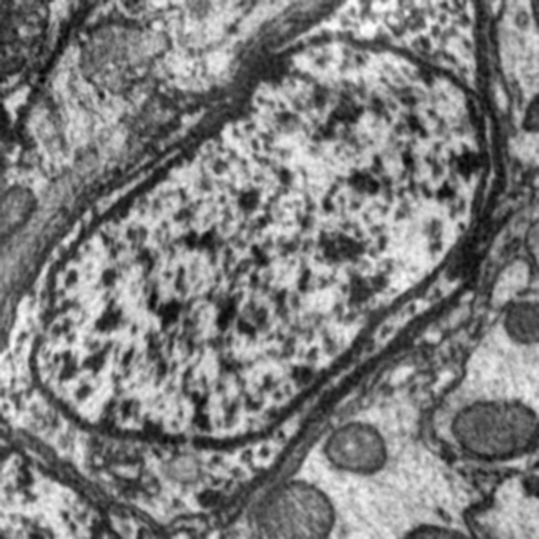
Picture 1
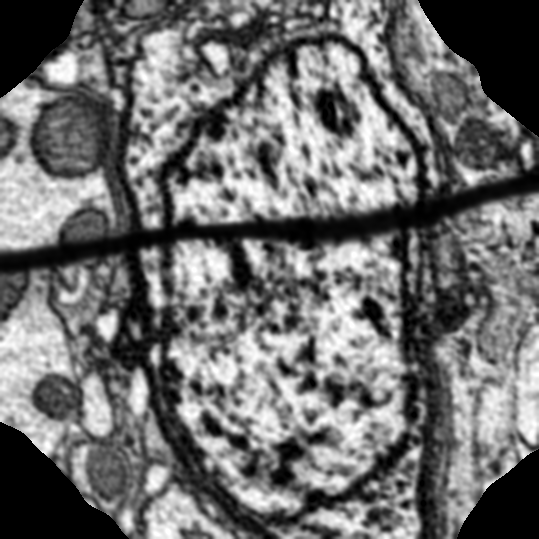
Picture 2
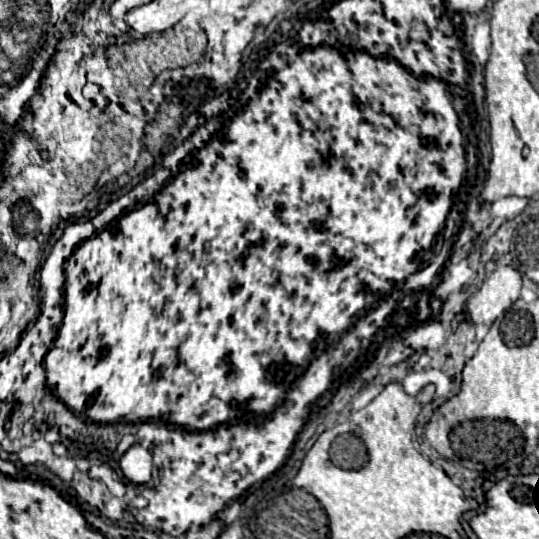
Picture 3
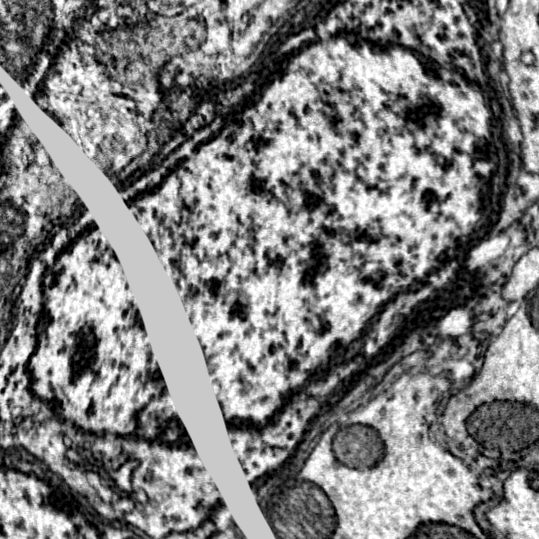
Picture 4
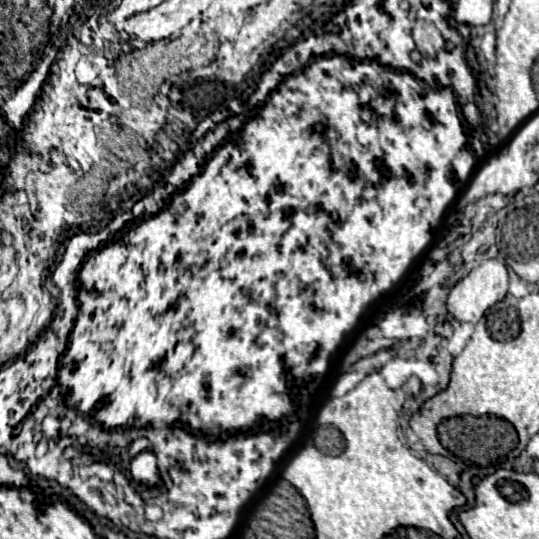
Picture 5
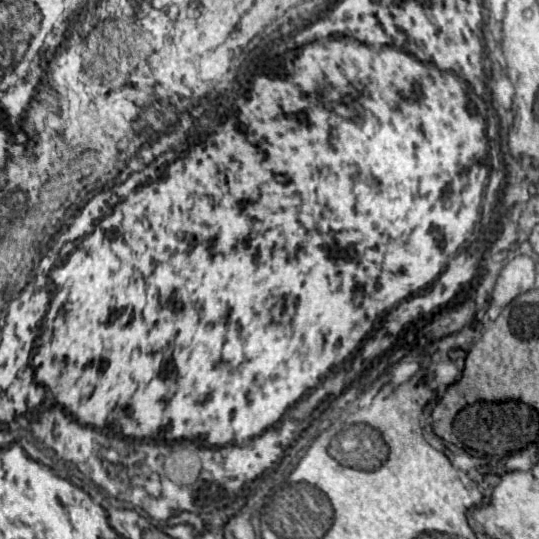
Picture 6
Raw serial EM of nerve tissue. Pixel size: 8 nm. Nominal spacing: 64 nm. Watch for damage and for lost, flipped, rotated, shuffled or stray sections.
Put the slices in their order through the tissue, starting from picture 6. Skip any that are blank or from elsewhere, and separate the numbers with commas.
6, 1, 4, 2, 3, 5

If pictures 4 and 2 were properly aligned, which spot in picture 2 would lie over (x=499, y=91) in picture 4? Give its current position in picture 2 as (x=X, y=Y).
(x=248, y=536)

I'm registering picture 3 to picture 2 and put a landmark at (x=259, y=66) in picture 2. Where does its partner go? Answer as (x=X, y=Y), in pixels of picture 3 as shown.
(x=116, y=428)

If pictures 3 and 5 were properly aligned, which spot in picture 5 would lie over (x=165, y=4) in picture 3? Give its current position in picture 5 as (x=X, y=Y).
(x=169, y=7)

